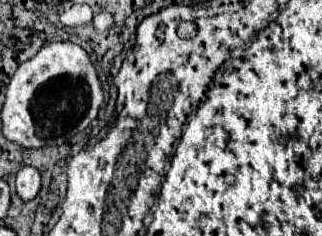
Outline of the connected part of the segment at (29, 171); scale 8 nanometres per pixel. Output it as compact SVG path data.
M24 166L16 174L16 192L22 202L30 202L40 190L40 172L32 166Z

